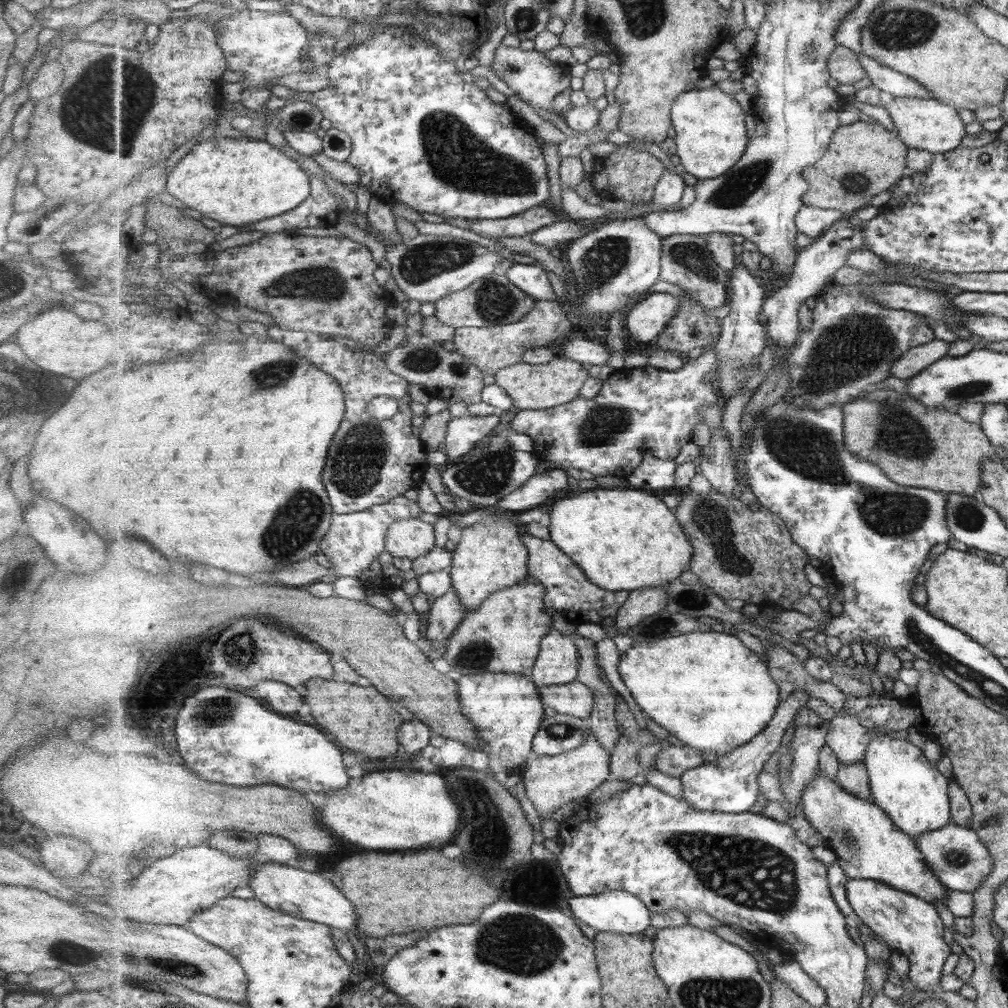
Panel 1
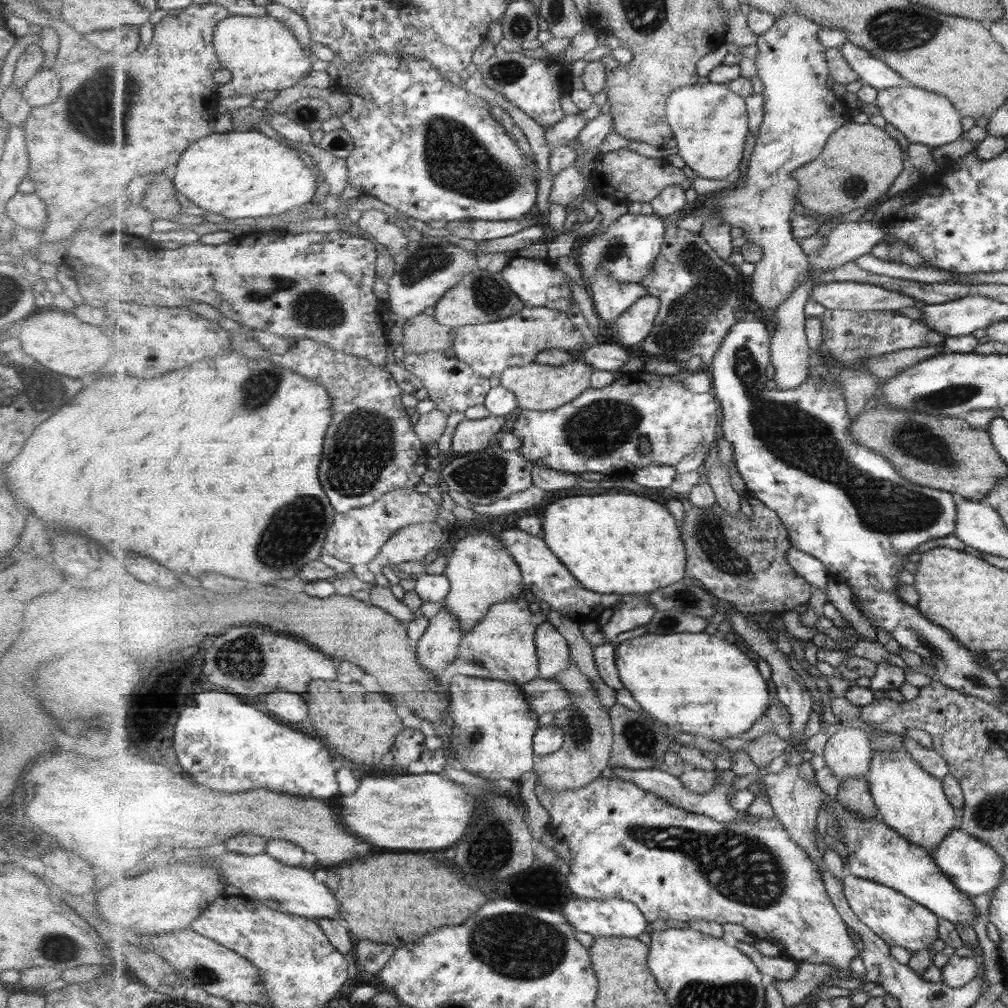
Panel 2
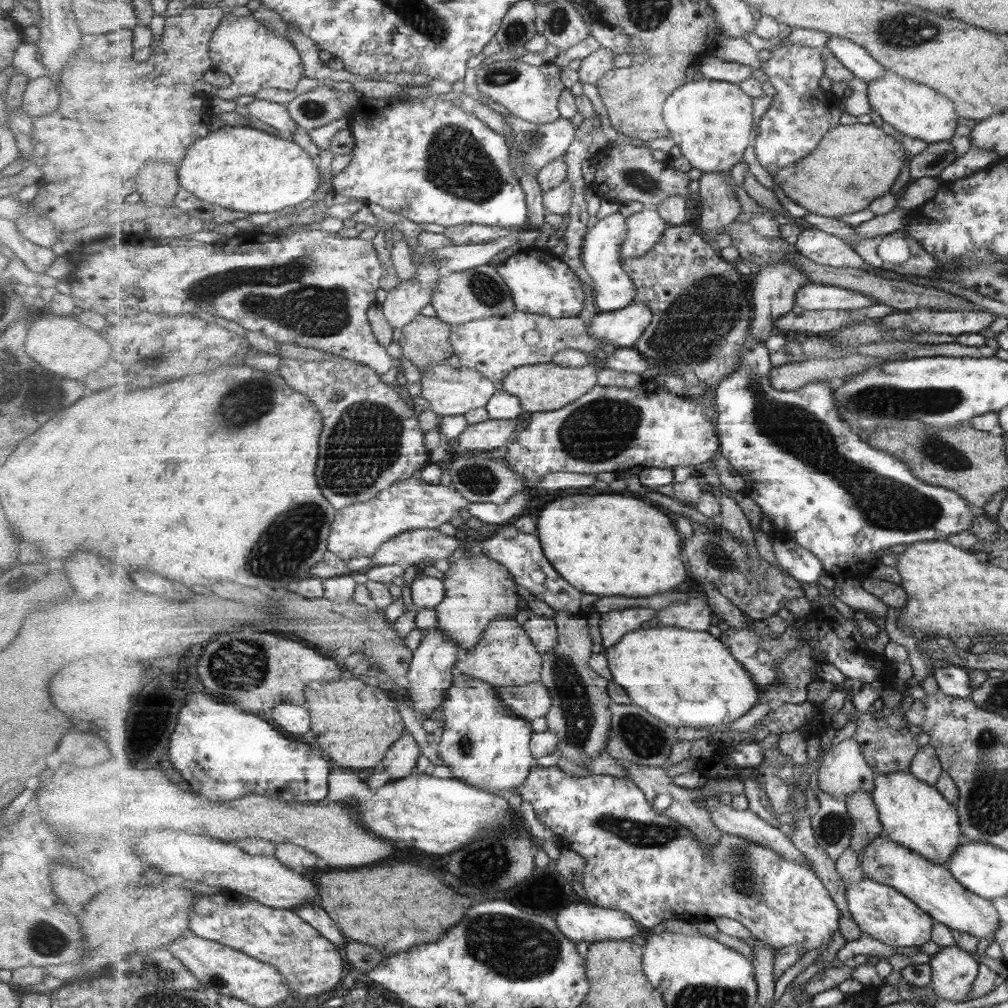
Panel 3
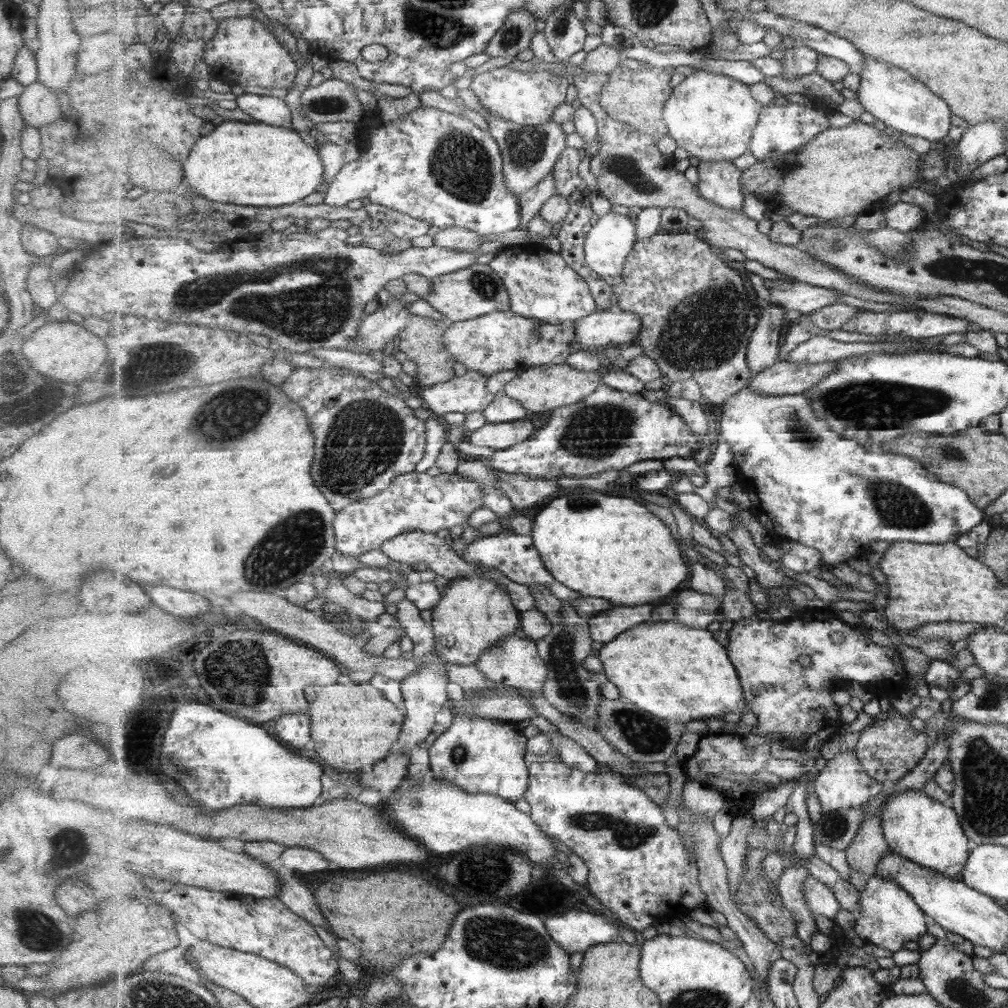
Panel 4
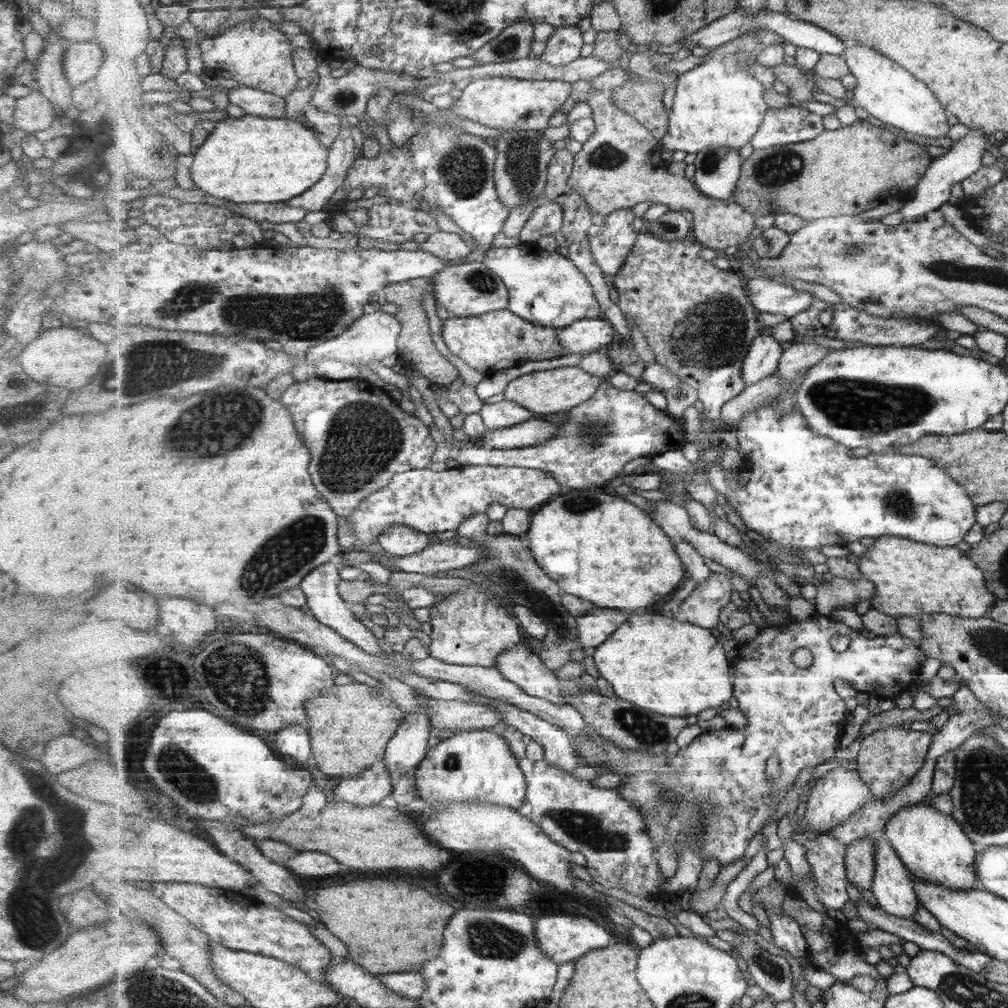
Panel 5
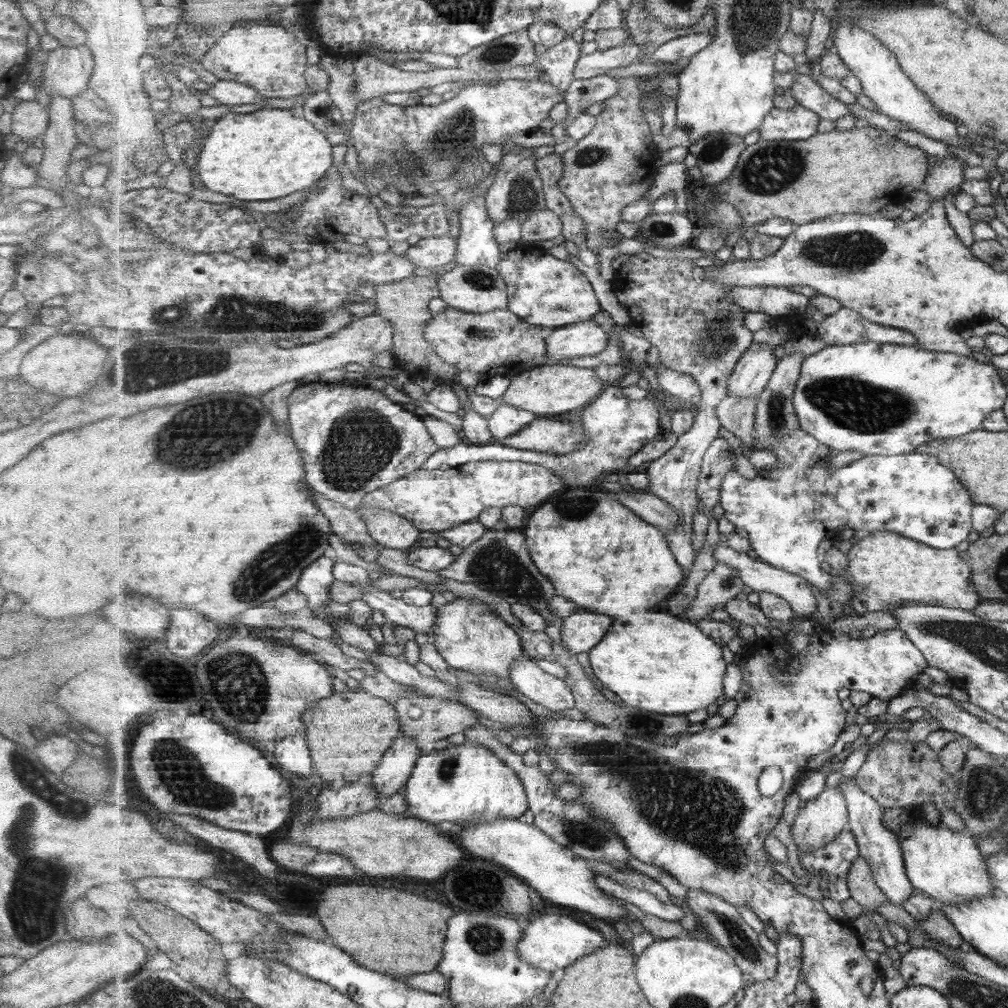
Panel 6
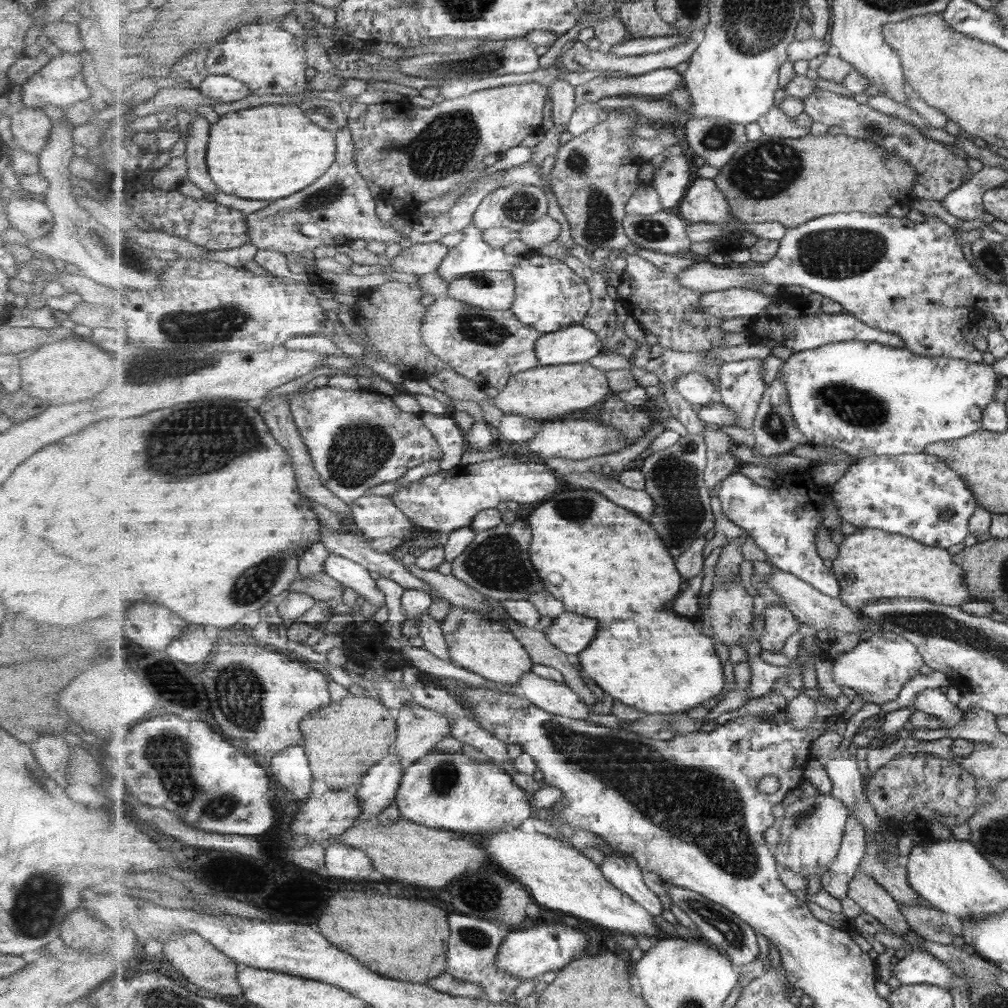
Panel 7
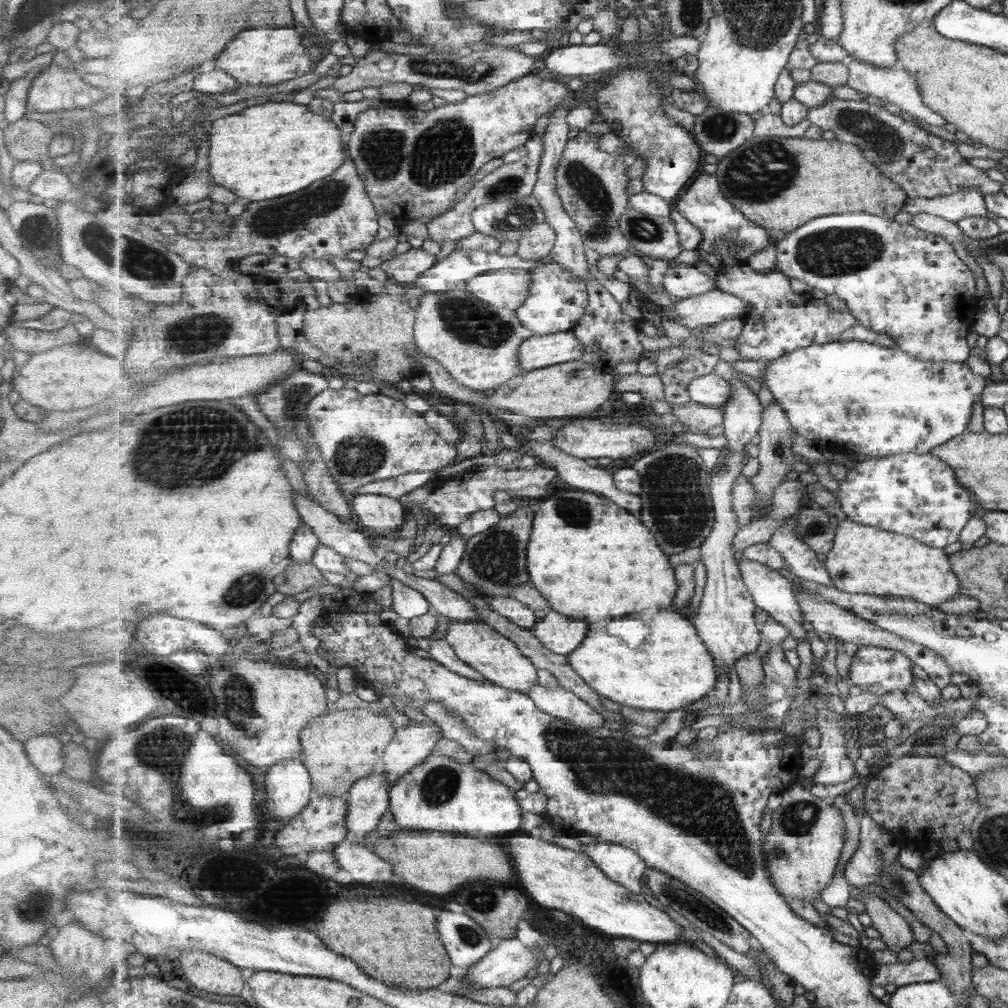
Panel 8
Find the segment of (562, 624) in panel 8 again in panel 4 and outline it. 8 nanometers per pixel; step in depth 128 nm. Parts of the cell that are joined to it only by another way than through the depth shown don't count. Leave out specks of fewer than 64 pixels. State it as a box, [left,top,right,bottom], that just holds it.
[589,605,653,643]

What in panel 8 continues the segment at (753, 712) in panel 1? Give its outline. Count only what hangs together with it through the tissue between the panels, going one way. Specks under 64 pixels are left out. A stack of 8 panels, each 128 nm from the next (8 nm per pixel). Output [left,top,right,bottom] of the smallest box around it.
[567,612,719,712]

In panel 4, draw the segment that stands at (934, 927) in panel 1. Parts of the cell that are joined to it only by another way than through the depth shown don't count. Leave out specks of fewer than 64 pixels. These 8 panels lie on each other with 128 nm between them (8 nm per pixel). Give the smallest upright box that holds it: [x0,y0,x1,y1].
[855,875,928,953]

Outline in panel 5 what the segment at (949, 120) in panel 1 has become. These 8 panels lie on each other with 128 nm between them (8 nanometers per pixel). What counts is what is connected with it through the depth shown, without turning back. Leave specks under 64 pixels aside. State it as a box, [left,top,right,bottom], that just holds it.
[843,40,951,139]

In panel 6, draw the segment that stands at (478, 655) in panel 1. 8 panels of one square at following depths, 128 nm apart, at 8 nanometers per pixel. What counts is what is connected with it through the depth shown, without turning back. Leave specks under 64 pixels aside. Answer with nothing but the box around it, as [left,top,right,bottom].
[510,655,575,712]

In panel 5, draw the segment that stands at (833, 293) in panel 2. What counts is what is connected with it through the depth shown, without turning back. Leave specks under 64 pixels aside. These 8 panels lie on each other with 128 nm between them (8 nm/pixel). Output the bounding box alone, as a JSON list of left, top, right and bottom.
[747,277,815,318]

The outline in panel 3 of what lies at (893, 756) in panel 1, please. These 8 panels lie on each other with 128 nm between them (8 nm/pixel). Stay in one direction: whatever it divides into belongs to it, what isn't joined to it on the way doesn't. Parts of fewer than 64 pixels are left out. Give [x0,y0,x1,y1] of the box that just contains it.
[872,769,966,868]

